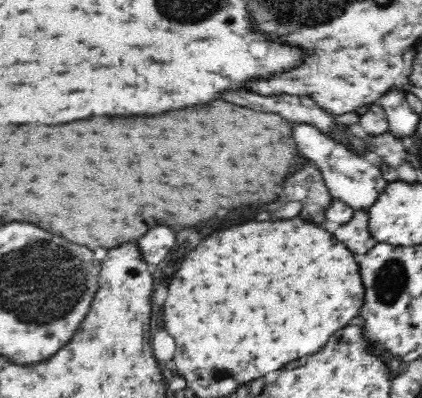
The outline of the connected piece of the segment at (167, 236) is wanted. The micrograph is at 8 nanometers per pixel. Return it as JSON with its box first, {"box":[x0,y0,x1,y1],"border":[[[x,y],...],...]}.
{"box":[138,227,174,265],"border":[[[154,227],[150,229],[144,237],[138,239],[138,245],[140,245],[140,253],[142,260],[146,261],[148,265],[158,265],[166,253],[174,247],[174,233],[170,227]]]}

